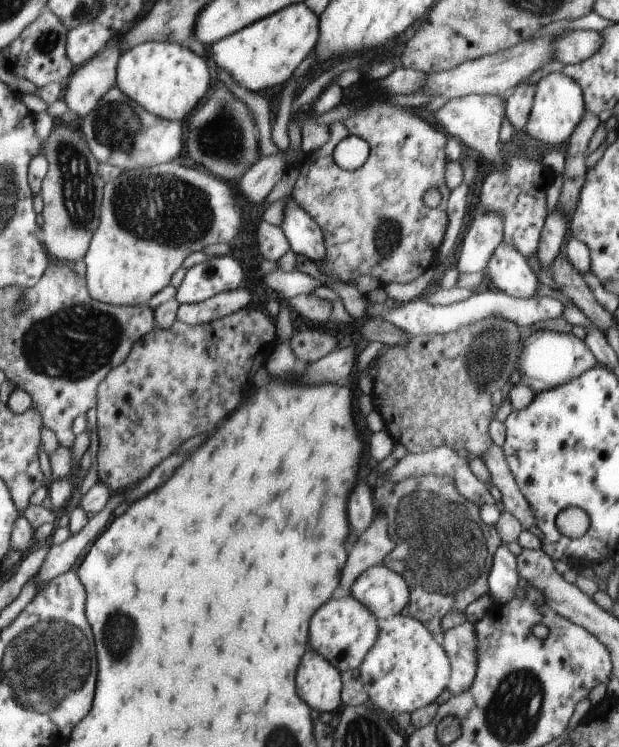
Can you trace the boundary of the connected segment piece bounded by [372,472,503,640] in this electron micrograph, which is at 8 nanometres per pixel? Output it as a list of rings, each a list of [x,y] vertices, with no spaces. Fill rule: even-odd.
[[[385,472],[380,474],[377,478],[376,486],[373,491],[373,499],[375,506],[379,511],[379,514],[386,514],[386,520],[388,520],[388,534],[394,541],[394,550],[391,550],[386,558],[383,560],[383,564],[390,567],[390,570],[397,571],[398,574],[405,578],[405,581],[409,585],[410,589],[410,602],[407,604],[405,613],[410,615],[412,618],[418,619],[428,628],[428,630],[439,640],[442,639],[444,630],[442,630],[442,618],[448,612],[454,610],[465,611],[467,606],[470,606],[472,602],[476,600],[484,599],[484,594],[489,594],[489,586],[487,584],[487,578],[489,570],[492,566],[492,560],[494,553],[498,550],[498,546],[502,545],[502,539],[496,530],[494,525],[488,525],[480,519],[479,507],[474,503],[471,503],[467,498],[464,498],[462,494],[458,494],[456,490],[456,484],[454,484],[454,478],[450,476],[440,475],[421,475],[421,476],[410,476],[400,482],[394,482],[394,480],[388,480],[384,478]]]

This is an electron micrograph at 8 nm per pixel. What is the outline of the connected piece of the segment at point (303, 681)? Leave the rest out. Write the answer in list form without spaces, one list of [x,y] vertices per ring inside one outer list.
[[[310,648],[298,666],[296,686],[298,696],[321,714],[328,716],[341,704],[341,672]]]

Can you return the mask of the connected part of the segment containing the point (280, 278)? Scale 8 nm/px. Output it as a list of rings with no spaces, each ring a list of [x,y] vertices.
[[[295,268],[288,272],[276,269],[265,274],[265,277],[264,282],[268,288],[282,294],[286,299],[300,294],[313,295],[314,290],[323,285],[320,280]]]

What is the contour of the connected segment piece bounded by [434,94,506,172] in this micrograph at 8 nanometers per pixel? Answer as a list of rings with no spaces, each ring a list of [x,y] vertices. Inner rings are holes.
[[[472,94],[450,99],[434,114],[436,122],[448,132],[449,137],[458,137],[466,146],[479,152],[480,157],[484,158],[486,162],[490,162],[496,172],[500,172],[506,162],[500,156],[502,143],[498,135],[505,116],[505,98],[494,94]]]

